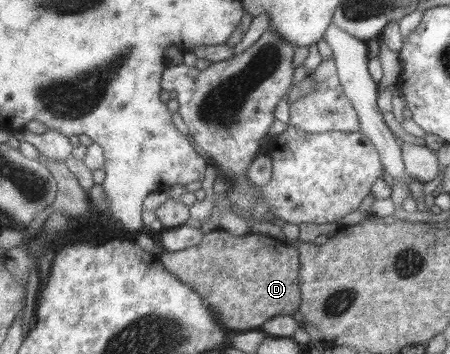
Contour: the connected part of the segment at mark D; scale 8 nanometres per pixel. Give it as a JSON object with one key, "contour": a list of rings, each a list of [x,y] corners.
{"contour":[[[218,228],[212,230],[210,233],[207,233],[198,245],[194,245],[177,252],[162,252],[159,256],[159,260],[164,264],[164,267],[168,272],[173,273],[179,280],[182,280],[185,284],[188,284],[192,289],[194,289],[195,292],[198,292],[200,297],[203,299],[203,302],[208,307],[211,307],[211,311],[214,312],[216,317],[219,319],[218,323],[222,325],[222,327],[231,331],[261,329],[264,323],[266,323],[266,321],[268,321],[271,317],[277,315],[293,315],[293,313],[299,309],[301,304],[301,291],[298,281],[298,272],[300,269],[298,246],[290,245],[290,243],[283,242],[273,236],[253,233],[246,235],[232,235],[226,230]]]}

